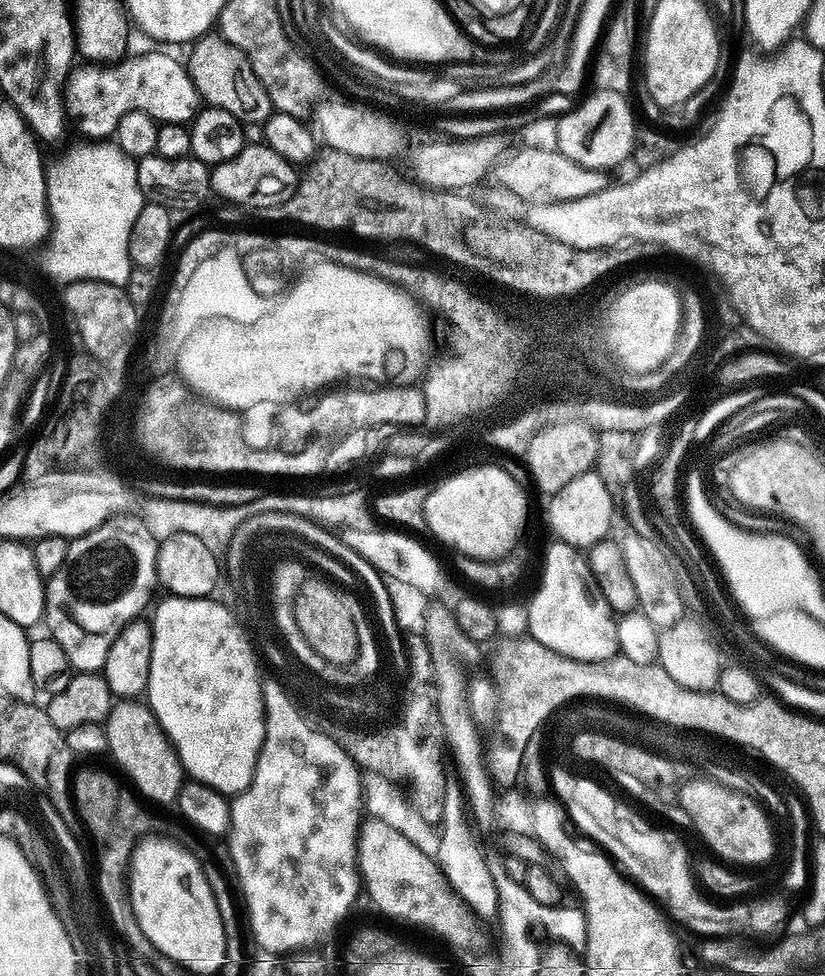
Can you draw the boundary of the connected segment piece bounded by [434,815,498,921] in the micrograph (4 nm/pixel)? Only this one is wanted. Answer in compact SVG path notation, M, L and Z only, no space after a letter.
M451 816L439 825L440 841L436 844L434 859L448 885L473 916L481 921L495 921L498 916L498 890L494 890L494 878L490 878L490 869L486 866L485 849L476 845L477 833L467 819L464 821L460 816Z

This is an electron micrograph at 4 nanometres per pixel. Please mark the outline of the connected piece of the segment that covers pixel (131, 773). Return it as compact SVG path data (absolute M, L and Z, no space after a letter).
M124 698L119 703L120 756L114 761L115 767L121 768L132 779L131 787L145 801L153 800L156 804L175 805L180 788L186 783L186 773L176 756L175 748L147 703L136 698Z

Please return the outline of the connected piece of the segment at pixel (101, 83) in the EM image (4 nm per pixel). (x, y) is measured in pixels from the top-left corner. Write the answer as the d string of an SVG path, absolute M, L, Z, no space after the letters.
M144 52L141 56L128 56L121 64L113 68L99 68L96 64L88 64L85 68L73 67L68 73L68 80L64 84L64 110L69 121L76 123L81 137L92 142L100 142L115 133L122 114L142 110L142 114L150 114L160 124L187 125L192 117L200 111L202 101L194 82L190 78L187 67L180 64L168 52Z

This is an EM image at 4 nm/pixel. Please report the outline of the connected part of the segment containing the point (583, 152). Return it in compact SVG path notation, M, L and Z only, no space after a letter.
M593 91L593 96L588 96L577 108L572 108L564 117L557 119L557 146L558 151L566 154L574 162L578 162L584 168L597 170L613 170L625 159L632 155L632 147L635 142L635 132L638 127L636 116L628 105L629 97L623 92Z

